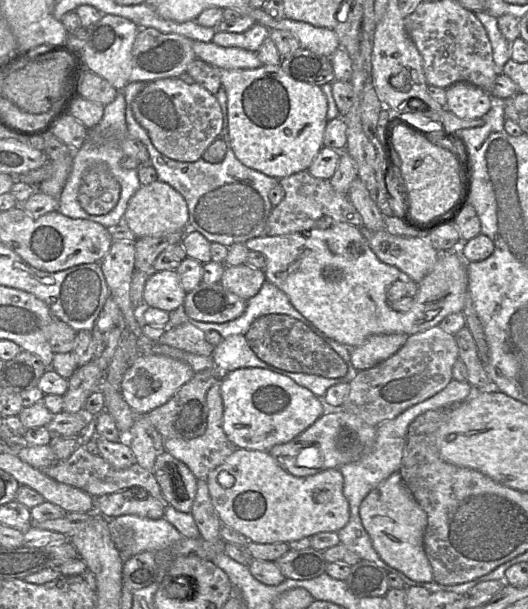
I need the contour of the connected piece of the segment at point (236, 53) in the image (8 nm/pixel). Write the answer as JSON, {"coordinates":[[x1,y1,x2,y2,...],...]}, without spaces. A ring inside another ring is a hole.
{"coordinates":[[193,41,193,50,196,57,217,69,256,69,262,65,256,52,237,47]]}

